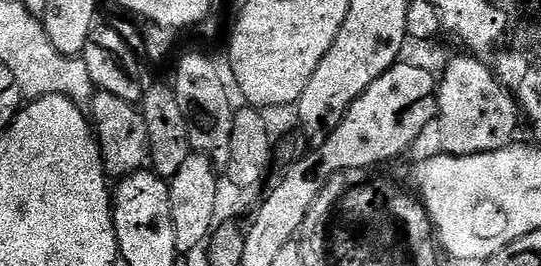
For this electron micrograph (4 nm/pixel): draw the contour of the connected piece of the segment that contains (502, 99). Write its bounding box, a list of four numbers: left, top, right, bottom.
[437,55,521,157]

